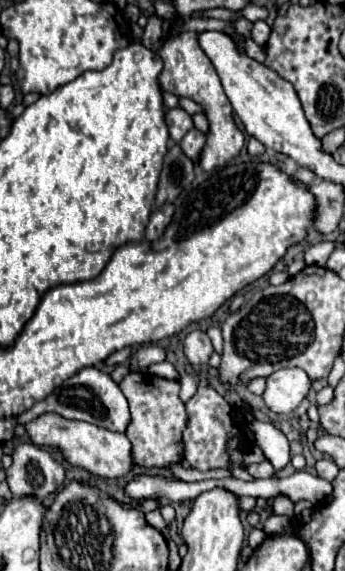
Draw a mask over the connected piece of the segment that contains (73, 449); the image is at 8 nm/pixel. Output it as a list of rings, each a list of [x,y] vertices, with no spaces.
[[[43,414],[27,424],[27,434],[31,436],[33,444],[57,446],[73,466],[81,466],[87,472],[101,478],[123,478],[133,470],[133,464],[135,464],[133,446],[129,438],[125,438],[125,434],[99,428],[95,424],[67,420],[67,418],[61,418],[59,414]]]

